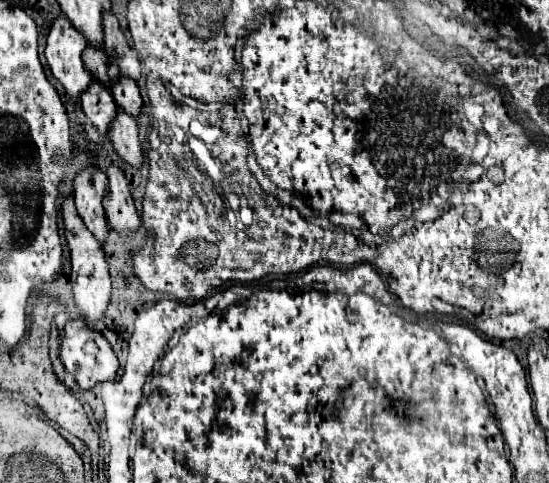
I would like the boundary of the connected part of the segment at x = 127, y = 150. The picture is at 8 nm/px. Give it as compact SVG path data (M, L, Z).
M118 110L118 116L110 128L110 142L114 144L114 150L118 152L118 156L134 170L142 168L144 162L144 152L142 152L142 144L138 138L138 126L134 124L134 120L130 116L126 116L126 112Z

